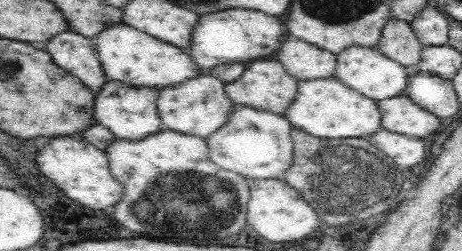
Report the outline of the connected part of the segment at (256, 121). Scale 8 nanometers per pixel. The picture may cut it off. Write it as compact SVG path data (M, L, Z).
M237 105L229 113L223 125L205 137L209 156L215 165L233 171L248 179L282 179L282 173L293 163L291 122L281 114L253 106Z

